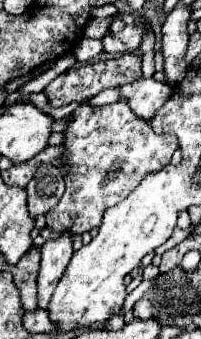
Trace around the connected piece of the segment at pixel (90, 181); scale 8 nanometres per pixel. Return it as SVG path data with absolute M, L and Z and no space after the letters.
M82 104L70 114L70 126L64 134L64 144L68 148L64 158L70 162L70 172L66 176L64 196L58 206L46 214L46 226L58 232L70 230L74 234L98 228L104 212L122 202L140 184L144 174L164 168L178 148L176 136L164 136L162 140L152 132L150 124L136 118L126 104L100 108Z

